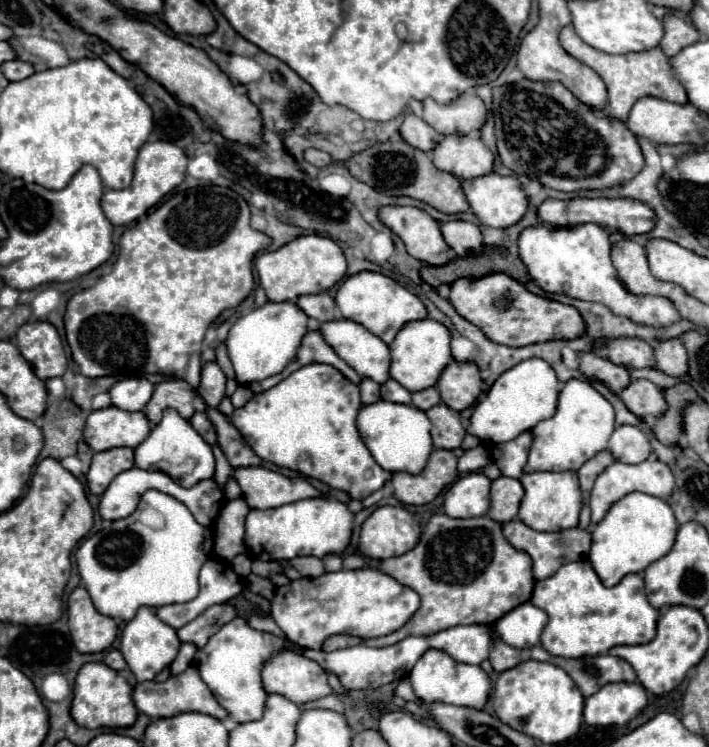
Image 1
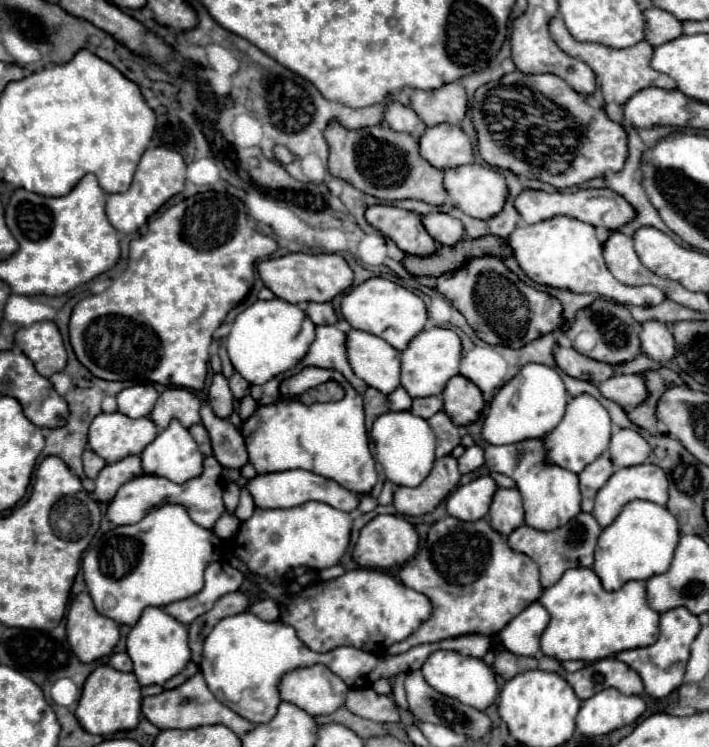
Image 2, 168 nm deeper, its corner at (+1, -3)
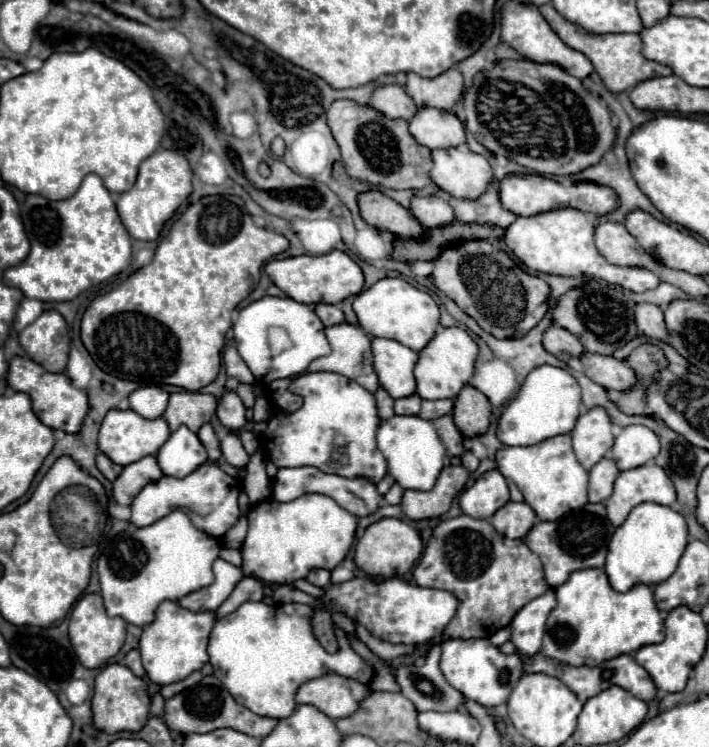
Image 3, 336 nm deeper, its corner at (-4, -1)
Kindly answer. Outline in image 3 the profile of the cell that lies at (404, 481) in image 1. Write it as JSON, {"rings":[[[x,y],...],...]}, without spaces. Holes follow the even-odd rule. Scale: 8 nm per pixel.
{"rings":[[[445,465],[431,491],[405,491],[401,509],[409,519],[431,519],[443,515],[453,497],[465,487],[469,471],[463,465]]]}

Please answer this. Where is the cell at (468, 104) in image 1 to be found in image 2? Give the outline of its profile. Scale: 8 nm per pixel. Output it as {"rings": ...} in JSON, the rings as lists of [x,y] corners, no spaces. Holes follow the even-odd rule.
{"rings":[[[446,83],[440,89],[412,91],[412,103],[410,107],[416,111],[416,115],[424,121],[424,125],[460,125],[466,117],[468,99],[466,91],[460,83]]]}

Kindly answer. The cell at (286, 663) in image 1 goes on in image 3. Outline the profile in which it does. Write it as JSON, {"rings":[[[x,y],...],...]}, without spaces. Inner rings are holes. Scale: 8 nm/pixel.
{"rings":[[[329,673],[325,677],[305,681],[297,689],[295,701],[309,703],[321,709],[327,717],[339,719],[349,717],[359,707],[359,701],[369,693],[371,689],[367,685],[361,685],[359,681],[343,675]]]}

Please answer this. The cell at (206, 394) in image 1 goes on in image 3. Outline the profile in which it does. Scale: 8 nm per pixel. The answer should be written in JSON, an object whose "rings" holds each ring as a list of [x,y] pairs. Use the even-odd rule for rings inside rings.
{"rings":[[[227,391],[219,405],[217,405],[217,417],[221,421],[221,425],[229,431],[239,431],[245,425],[245,405],[239,399],[239,395],[235,391]]]}

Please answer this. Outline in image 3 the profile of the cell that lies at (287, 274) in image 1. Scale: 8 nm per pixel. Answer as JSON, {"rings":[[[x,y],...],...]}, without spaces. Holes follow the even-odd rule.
{"rings":[[[331,251],[325,255],[299,255],[289,259],[273,259],[265,265],[265,273],[269,279],[291,299],[315,305],[315,303],[339,303],[351,295],[361,293],[363,289],[363,273],[361,267],[343,251]]]}

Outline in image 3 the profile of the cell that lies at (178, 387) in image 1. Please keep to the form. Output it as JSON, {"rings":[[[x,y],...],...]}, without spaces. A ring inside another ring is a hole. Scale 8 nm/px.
{"rings":[[[177,391],[171,393],[163,419],[169,423],[171,431],[175,431],[179,425],[187,425],[191,431],[199,431],[199,427],[211,419],[215,407],[217,399],[213,395]]]}

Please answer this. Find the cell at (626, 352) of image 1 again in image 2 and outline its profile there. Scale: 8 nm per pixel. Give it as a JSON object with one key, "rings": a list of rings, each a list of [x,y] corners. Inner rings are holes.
{"rings":[[[596,299],[592,305],[578,309],[574,323],[566,331],[566,337],[572,341],[572,347],[582,355],[608,365],[618,365],[634,359],[640,353],[640,339],[634,331],[636,327],[638,323],[632,319],[628,307],[610,299]]]}

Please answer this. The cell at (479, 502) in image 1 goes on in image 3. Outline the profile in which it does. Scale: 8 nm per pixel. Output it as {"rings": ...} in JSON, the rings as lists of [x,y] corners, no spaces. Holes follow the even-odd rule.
{"rings":[[[497,469],[481,475],[471,487],[467,487],[459,495],[461,511],[475,519],[489,519],[507,501],[509,501],[507,481]]]}

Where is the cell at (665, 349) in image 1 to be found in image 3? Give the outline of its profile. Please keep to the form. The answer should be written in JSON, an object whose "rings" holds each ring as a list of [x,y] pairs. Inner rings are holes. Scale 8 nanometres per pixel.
{"rings":[[[641,303],[635,307],[635,323],[637,329],[657,341],[667,343],[669,341],[669,331],[665,327],[665,317],[663,317],[663,309],[657,305],[649,305],[649,303]]]}

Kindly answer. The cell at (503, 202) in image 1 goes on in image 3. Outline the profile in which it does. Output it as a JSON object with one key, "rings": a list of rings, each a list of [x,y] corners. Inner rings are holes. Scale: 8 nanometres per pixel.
{"rings":[[[463,147],[433,151],[431,179],[455,199],[477,199],[493,179],[489,161]]]}

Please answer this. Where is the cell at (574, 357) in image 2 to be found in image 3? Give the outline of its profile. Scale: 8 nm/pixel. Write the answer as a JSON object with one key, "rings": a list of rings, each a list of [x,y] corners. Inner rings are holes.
{"rings":[[[551,325],[545,331],[543,347],[545,347],[545,351],[549,351],[555,357],[559,357],[561,361],[581,357],[581,353],[583,353],[581,341],[575,335],[571,335],[569,331],[565,331],[563,327],[557,327],[557,325]]]}

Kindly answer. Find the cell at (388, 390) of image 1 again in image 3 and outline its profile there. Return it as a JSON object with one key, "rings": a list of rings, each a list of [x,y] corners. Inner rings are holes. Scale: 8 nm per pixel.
{"rings":[[[407,395],[395,401],[395,413],[397,415],[417,415],[421,407],[421,397],[419,395]]]}

